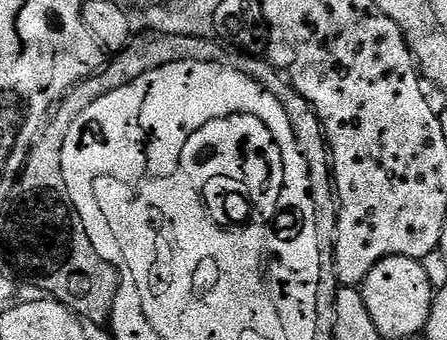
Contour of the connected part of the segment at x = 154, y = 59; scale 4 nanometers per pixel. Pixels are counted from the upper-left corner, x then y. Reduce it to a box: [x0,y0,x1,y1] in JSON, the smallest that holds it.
[20,31,294,188]

